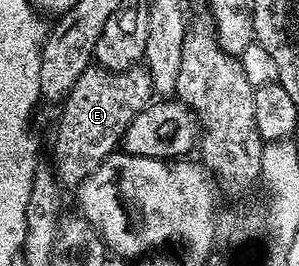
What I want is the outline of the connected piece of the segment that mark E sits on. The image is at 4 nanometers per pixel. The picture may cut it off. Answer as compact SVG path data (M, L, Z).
M98 66L86 68L81 74L81 78L77 78L77 82L66 100L62 101L63 117L60 118L59 125L55 128L53 167L55 175L59 177L60 185L77 186L85 178L89 178L89 174L93 174L93 170L101 167L105 158L120 147L129 122L133 122L133 118L137 118L137 114L141 114L141 110L145 110L152 100L150 74L146 67L136 66L124 72L109 72Z

